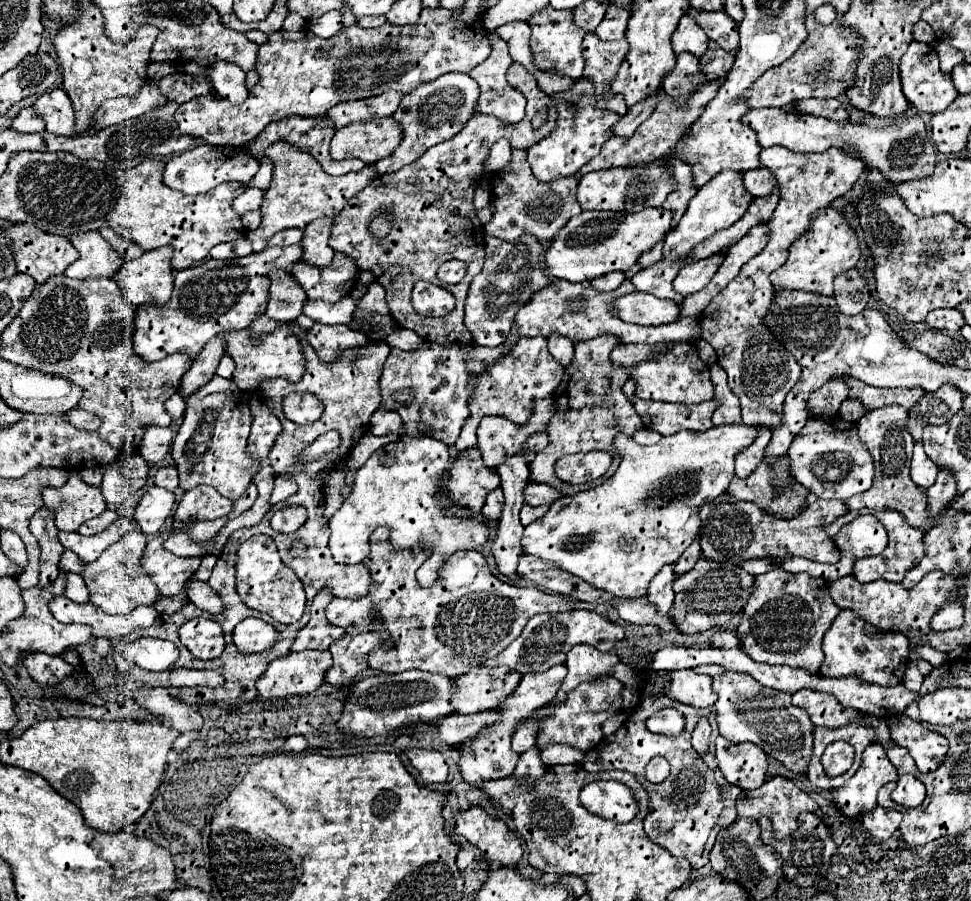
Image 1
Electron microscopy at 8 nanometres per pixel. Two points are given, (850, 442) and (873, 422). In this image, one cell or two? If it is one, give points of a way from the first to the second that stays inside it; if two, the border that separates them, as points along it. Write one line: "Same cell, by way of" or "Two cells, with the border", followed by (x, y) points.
Two cells, with the border (850, 497), (867, 491), (872, 487), (874, 478), (873, 459), (872, 456), (869, 456), (868, 448), (865, 448), (865, 445), (860, 441), (856, 424)

